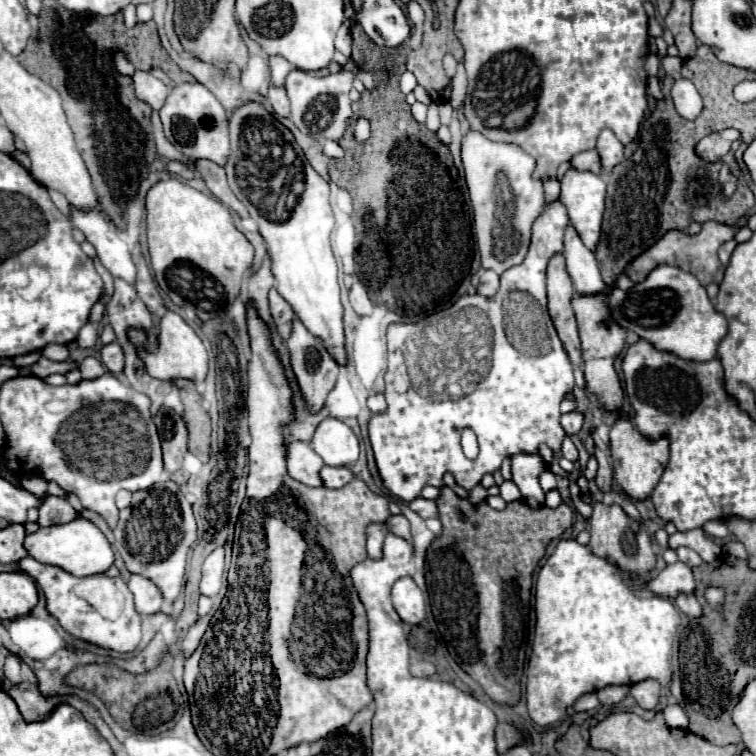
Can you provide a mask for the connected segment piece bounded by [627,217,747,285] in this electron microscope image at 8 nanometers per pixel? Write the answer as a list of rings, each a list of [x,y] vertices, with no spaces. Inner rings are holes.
[[[741,217],[737,221],[737,225],[725,225],[725,223],[717,223],[717,221],[707,221],[701,225],[701,231],[699,235],[687,235],[683,231],[671,231],[671,233],[665,233],[651,249],[647,249],[647,253],[643,253],[643,257],[637,257],[629,267],[627,267],[627,275],[631,281],[635,283],[641,283],[647,279],[647,275],[659,267],[659,265],[673,265],[673,267],[679,267],[691,275],[695,275],[699,279],[701,285],[709,285],[709,283],[721,283],[723,279],[723,273],[725,273],[725,267],[719,263],[717,259],[717,249],[721,243],[733,239],[735,231],[739,227],[745,225],[745,219],[747,217]]]

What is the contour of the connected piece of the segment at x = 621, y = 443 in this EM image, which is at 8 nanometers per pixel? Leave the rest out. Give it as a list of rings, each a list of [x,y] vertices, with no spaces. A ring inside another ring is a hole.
[[[619,415],[611,427],[611,459],[615,465],[615,479],[629,497],[645,499],[651,495],[659,483],[663,469],[669,461],[669,439],[663,435],[659,439],[647,439],[639,433],[633,421],[625,421],[625,415]]]

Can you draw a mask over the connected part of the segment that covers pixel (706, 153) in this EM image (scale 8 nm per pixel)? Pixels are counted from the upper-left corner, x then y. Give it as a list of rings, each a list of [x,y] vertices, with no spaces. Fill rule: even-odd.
[[[725,129],[725,131],[719,131],[719,133],[711,133],[703,141],[699,141],[697,153],[705,161],[719,161],[731,149],[731,143],[735,139],[739,139],[739,133],[735,129]]]

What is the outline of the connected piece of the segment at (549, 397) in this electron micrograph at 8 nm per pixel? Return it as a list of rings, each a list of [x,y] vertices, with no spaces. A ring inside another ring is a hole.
[[[555,199],[555,201],[551,201],[551,203],[545,203],[543,213],[541,213],[541,215],[535,219],[535,223],[533,223],[531,245],[529,245],[529,253],[527,253],[525,261],[523,261],[521,265],[517,265],[517,267],[507,269],[507,271],[501,275],[501,287],[499,287],[497,295],[495,295],[495,297],[463,295],[463,297],[445,313],[445,315],[455,315],[455,311],[461,311],[461,339],[463,339],[463,337],[469,337],[469,335],[479,335],[479,337],[483,337],[483,339],[489,337],[489,339],[487,339],[487,341],[489,341],[489,349],[487,349],[487,345],[483,343],[483,347],[485,347],[485,355],[483,355],[483,357],[479,355],[479,347],[469,347],[465,341],[461,341],[461,351],[459,351],[459,373],[479,373],[479,381],[477,381],[477,385],[475,385],[473,391],[465,391],[465,389],[463,389],[461,395],[457,393],[457,397],[453,395],[453,399],[445,399],[445,401],[431,401],[431,399],[421,397],[421,395],[411,387],[411,379],[409,379],[409,375],[407,375],[407,365],[405,365],[405,357],[403,357],[403,345],[405,345],[405,339],[409,337],[409,333],[413,333],[413,331],[411,331],[413,323],[393,323],[393,325],[389,325],[389,329],[387,329],[389,367],[387,367],[387,373],[385,373],[385,385],[387,385],[387,387],[385,387],[387,411],[377,413],[377,415],[371,415],[371,421],[369,421],[369,439],[371,439],[371,447],[373,447],[373,453],[375,453],[375,461],[377,461],[379,475],[381,475],[381,479],[383,479],[383,483],[385,483],[385,487],[387,487],[393,495],[397,495],[399,499],[411,501],[411,499],[419,497],[419,493],[421,493],[421,489],[423,489],[425,485],[433,485],[433,487],[443,485],[443,475],[445,475],[445,473],[451,473],[451,475],[455,477],[455,483],[457,483],[457,485],[461,485],[461,487],[465,487],[465,489],[473,489],[473,487],[481,481],[481,477],[483,477],[485,473],[493,473],[495,469],[499,469],[499,467],[501,467],[501,461],[503,461],[505,457],[511,457],[511,455],[515,455],[515,453],[537,453],[541,443],[547,443],[547,445],[553,449],[555,455],[561,453],[561,443],[563,443],[563,439],[565,439],[565,431],[563,431],[563,427],[561,427],[561,423],[559,423],[559,419],[561,419],[559,405],[561,405],[561,401],[565,399],[565,395],[573,391],[575,379],[573,379],[573,365],[571,365],[571,361],[569,361],[569,355],[567,355],[563,343],[559,341],[559,335],[557,335],[557,331],[555,331],[555,327],[553,327],[553,321],[551,321],[549,313],[547,313],[545,267],[547,267],[549,257],[553,257],[555,253],[563,251],[563,231],[565,231],[565,227],[567,227],[567,221],[569,221],[567,209],[565,209],[565,205],[563,205],[559,199]],[[481,325],[487,325],[489,331],[485,329],[485,331],[481,333]],[[463,429],[473,429],[473,433],[477,435],[477,441],[479,441],[479,455],[477,455],[477,459],[467,459],[467,457],[463,455],[463,447],[461,447],[461,433],[463,433]]]

